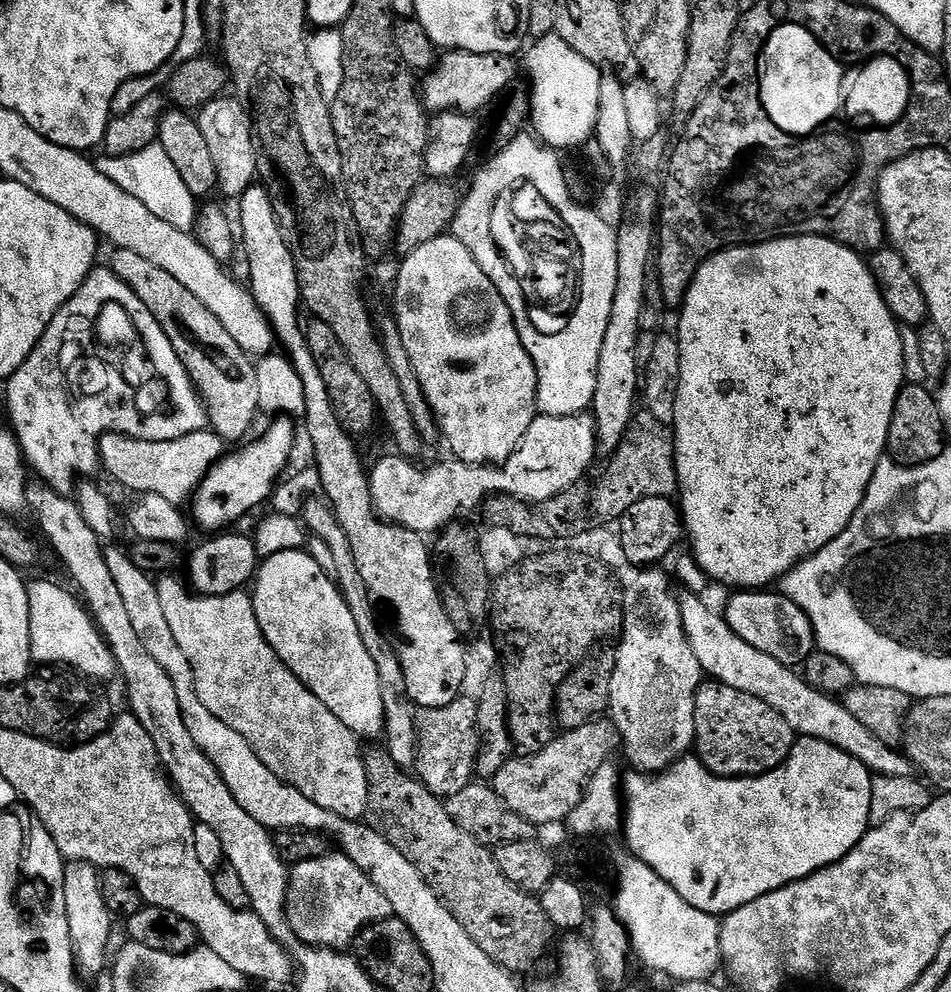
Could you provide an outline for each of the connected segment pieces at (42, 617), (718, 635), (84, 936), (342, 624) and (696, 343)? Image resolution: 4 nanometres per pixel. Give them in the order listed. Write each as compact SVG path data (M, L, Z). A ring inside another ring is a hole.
M36 580L28 584L28 597L30 598L30 650L37 665L69 664L70 667L77 668L82 675L93 676L96 680L108 680L112 675L114 677L117 675L117 664L107 641L96 627L88 609L76 596L77 601L66 589L59 588L48 580Z
M684 594L679 597L684 633L690 642L690 650L694 652L694 658L698 658L701 673L708 675L709 672L712 675L709 677L715 683L725 684L734 690L742 690L742 694L750 694L754 698L766 702L766 706L778 710L778 714L782 714L782 718L786 718L786 722L790 722L797 737L809 736L815 740L830 742L830 746L838 746L838 750L842 750L853 756L858 762L862 762L868 767L868 771L875 775L913 775L912 761L904 755L903 751L892 748L889 744L884 744L878 738L874 738L874 734L870 734L870 730L866 730L866 726L862 726L862 722L858 722L858 718L854 718L854 714L850 714L850 710L846 710L839 699L812 688L799 671L778 662L778 658L770 658L770 654L762 654L762 650L754 650L754 646L742 642L742 638L738 638L738 634L734 634L734 630L730 630L728 621L724 619L723 615L717 609L715 612L714 609L707 608L700 599L701 597L696 594Z
M70 860L64 865L64 897L66 918L70 922L72 952L76 955L76 967L81 973L96 976L104 968L104 955L108 952L108 939L112 936L112 911L104 901L104 890L100 887L101 873L93 864L81 860Z
M286 551L274 554L259 565L254 577L255 588L256 592L251 593L252 605L256 611L258 622L262 626L262 634L270 642L270 646L276 652L276 657L332 711L334 718L338 718L338 722L347 726L355 736L365 738L364 736L376 736L379 732L381 735L386 728L386 703L384 704L384 688L380 685L380 668L376 665L375 658L368 653L371 652L370 646L366 642L362 642L362 634L358 634L358 622L354 622L354 614L348 603L345 602L335 579L329 573L324 572L322 566L318 566L318 562L314 562L314 558L309 556L307 551Z
M782 236L779 240L766 240L754 244L741 244L725 248L723 252L716 252L694 274L694 282L686 294L683 304L678 309L680 315L680 385L676 391L676 405L670 421L670 427L674 433L676 442L676 483L678 485L678 504L682 509L682 519L687 535L692 536L691 555L696 557L696 563L705 574L705 577L721 580L724 584L733 584L736 590L764 590L784 579L784 575L792 568L798 567L806 558L813 556L822 546L834 542L842 530L854 518L858 506L862 506L862 498L870 486L870 478L874 478L874 470L880 461L885 459L888 447L888 431L891 418L895 410L895 400L899 396L900 389L906 384L905 365L903 360L902 338L900 327L892 311L886 306L886 302L880 293L880 287L876 285L876 279L872 277L871 267L866 263L865 257L855 248L847 248L836 240L827 240L825 236Z

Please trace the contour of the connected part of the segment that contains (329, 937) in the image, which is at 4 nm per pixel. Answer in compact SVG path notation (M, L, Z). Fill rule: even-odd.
M329 854L302 862L291 869L288 878L288 921L296 937L318 948L344 950L368 924L393 915L386 894L343 854Z

